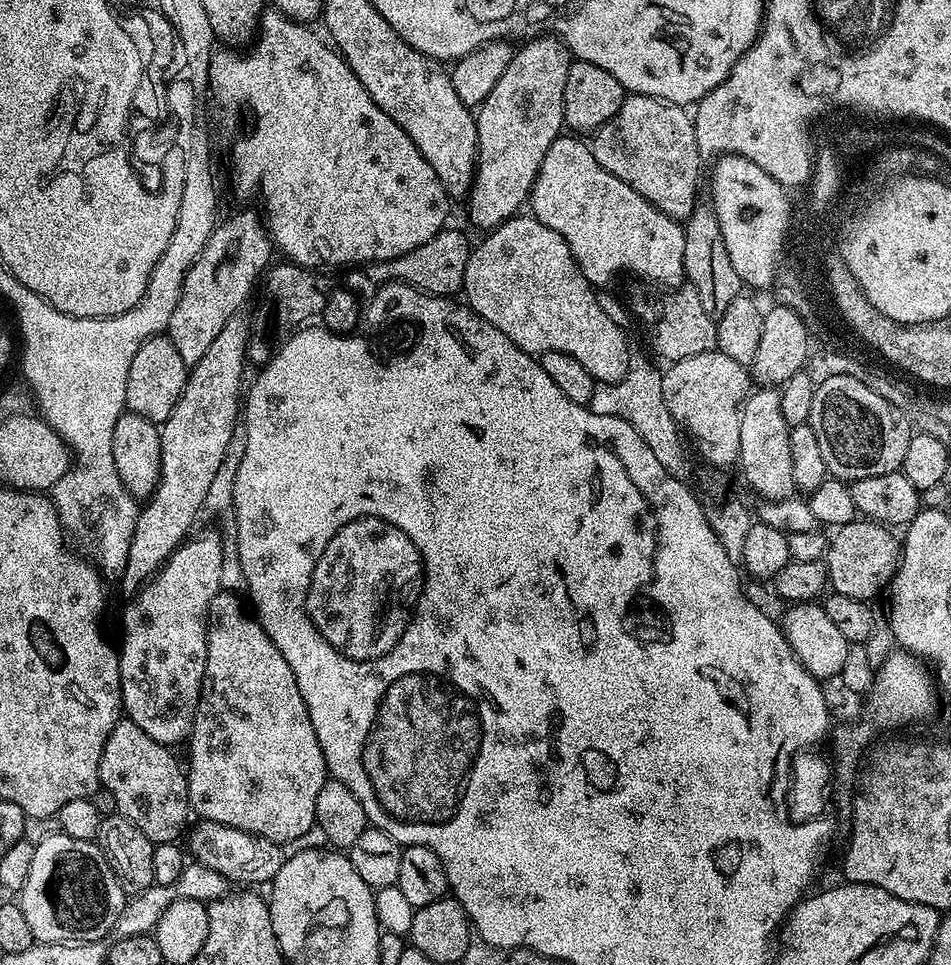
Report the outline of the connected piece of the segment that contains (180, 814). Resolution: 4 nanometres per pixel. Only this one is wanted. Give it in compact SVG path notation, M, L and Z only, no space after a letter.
M127 718L120 719L114 726L114 730L110 730L110 738L106 738L106 746L102 750L101 785L105 789L108 787L113 802L120 807L117 808L119 815L134 822L134 826L138 826L138 830L142 830L142 834L146 834L146 838L150 838L155 845L179 841L181 839L179 836L185 835L190 824L190 821L188 822L188 816L190 817L188 778L182 764L180 768L172 752L175 751L169 745L154 742L154 738L150 738L150 734L142 730L142 726L138 726L133 720Z

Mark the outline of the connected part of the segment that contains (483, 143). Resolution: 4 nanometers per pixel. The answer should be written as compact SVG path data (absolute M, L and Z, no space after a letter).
M545 34L521 43L510 58L510 66L498 78L494 90L486 97L475 113L476 118L476 177L472 179L472 190L467 197L468 216L476 228L491 230L512 219L529 203L532 187L540 169L546 150L562 134L564 123L564 95L566 94L566 74L570 70L573 57L564 43L551 34Z

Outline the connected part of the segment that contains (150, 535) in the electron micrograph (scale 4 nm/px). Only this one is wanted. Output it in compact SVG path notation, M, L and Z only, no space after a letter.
M237 314L230 318L230 322L226 322L226 326L222 326L222 331L214 338L214 343L206 350L203 358L198 358L198 362L191 365L188 373L188 381L182 390L182 398L178 398L178 406L174 406L174 410L170 414L170 418L166 418L160 428L160 449L162 450L162 462L160 463L160 481L152 495L148 497L146 503L139 509L136 525L134 526L134 538L130 544L130 554L126 560L124 571L119 573L118 580L120 580L120 588L127 594L135 594L156 575L157 572L163 568L164 563L174 555L177 548L184 543L186 537L193 531L192 523L196 520L196 515L201 514L204 508L204 500L207 498L207 491L210 489L210 482L214 479L214 474L217 473L218 468L222 464L223 456L227 452L227 447L230 446L231 436L238 431L238 417L242 412L242 388L240 392L240 383L244 380L244 364L248 360L248 334L250 331L249 317L244 314Z

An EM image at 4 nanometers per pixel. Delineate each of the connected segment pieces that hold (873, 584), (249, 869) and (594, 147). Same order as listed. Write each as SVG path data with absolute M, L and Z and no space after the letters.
M857 518L841 524L829 539L824 565L831 589L846 597L871 601L880 591L887 589L896 574L902 551L899 539L887 525L867 518Z
M201 819L200 821L197 821L198 823L196 826L195 824L191 827L191 830L189 831L187 840L188 844L186 843L189 855L199 864L202 864L206 866L208 869L212 870L217 870L218 873L222 874L223 876L227 877L227 879L230 882L236 883L240 882L242 886L260 886L256 884L260 884L264 882L264 884L271 883L272 879L277 876L278 870L281 869L281 866L284 865L285 859L286 859L286 854L285 852L283 853L281 848L283 848L277 841L270 840L265 838L265 836L256 836L252 833L248 833L246 831L242 831L240 828L236 827L230 827L226 826L225 824L214 822L213 820L206 820L206 819Z
M635 94L625 95L622 106L618 110L618 114L614 118L610 118L610 122L606 122L600 128L597 128L595 132L590 136L590 147L594 158L598 158L598 166L605 168L610 174L614 174L614 178L618 178L622 182L626 182L635 190L638 194L642 194L642 198L646 198L646 202L650 202L658 210L662 210L670 218L684 222L691 216L692 211L696 208L698 203L698 197L696 197L696 191L700 188L700 163L702 163L702 157L698 146L696 145L696 126L691 115L688 116L683 107L678 104L668 104L664 100L659 100L653 96L638 96Z

